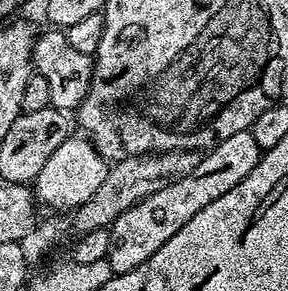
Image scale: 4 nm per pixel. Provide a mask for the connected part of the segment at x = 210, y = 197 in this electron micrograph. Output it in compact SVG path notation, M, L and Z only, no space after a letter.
M238 131L238 135L230 135L230 139L207 150L201 156L196 172L154 191L154 195L142 199L142 203L134 203L130 211L122 211L122 215L118 215L108 229L110 247L106 259L113 274L134 271L134 267L146 263L146 259L150 259L150 255L154 255L154 251L158 251L158 247L170 239L170 235L178 235L178 231L182 231L182 227L186 227L186 223L190 223L190 219L194 219L202 207L214 203L218 195L226 195L230 187L238 187L238 183L242 183L242 179L254 171L261 156L262 150L254 141L252 132Z

